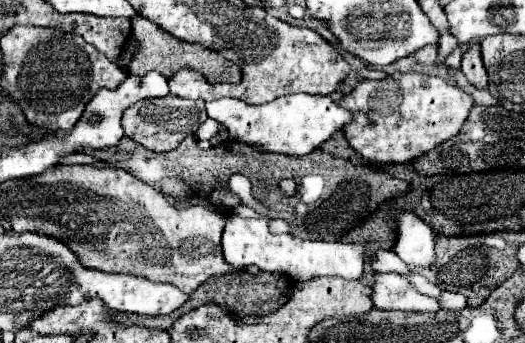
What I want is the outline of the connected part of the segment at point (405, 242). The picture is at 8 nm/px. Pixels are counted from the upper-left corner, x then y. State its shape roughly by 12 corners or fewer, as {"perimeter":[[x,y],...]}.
{"perimeter":[[398,212],[394,254],[408,266],[436,262],[430,226]]}

